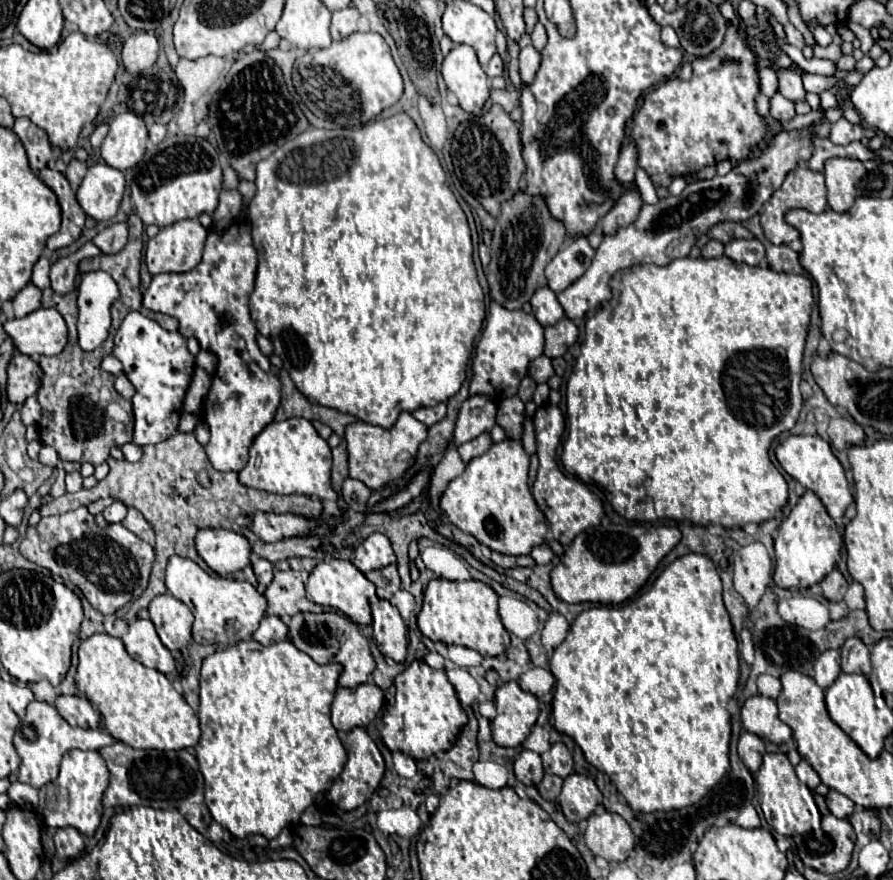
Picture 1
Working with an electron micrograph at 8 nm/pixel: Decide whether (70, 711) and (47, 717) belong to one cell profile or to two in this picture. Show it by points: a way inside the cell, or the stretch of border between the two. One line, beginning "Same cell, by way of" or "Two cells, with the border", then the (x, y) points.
Two cells, with the border (53, 704), (59, 715), (69, 725), (84, 727), (85, 729), (101, 727)

